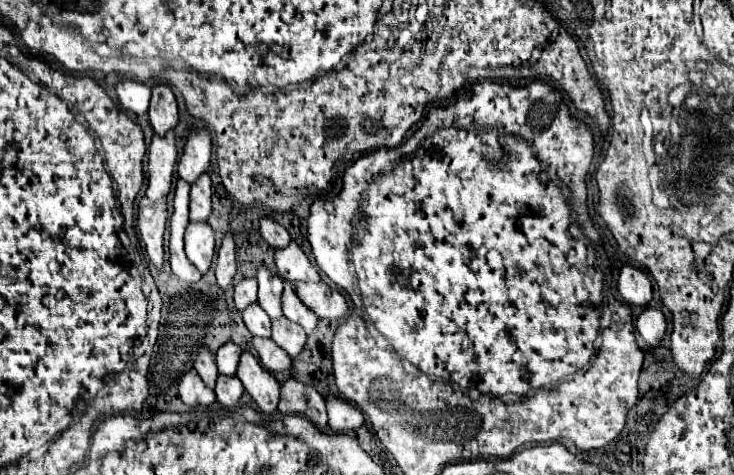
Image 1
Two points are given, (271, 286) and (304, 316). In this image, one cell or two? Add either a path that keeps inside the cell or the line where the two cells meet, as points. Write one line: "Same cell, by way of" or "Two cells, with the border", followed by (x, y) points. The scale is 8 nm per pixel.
Two cells, with the border (283, 316), (281, 297), (283, 296), (284, 292), (284, 281)

